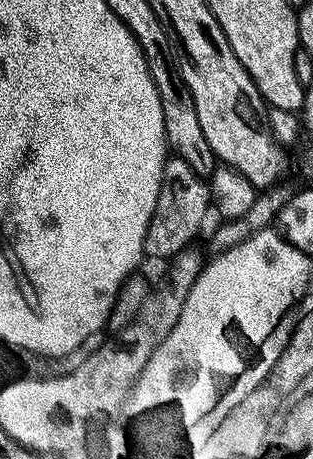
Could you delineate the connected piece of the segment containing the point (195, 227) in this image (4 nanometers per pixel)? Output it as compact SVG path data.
M170 156L165 163L165 174L161 176L159 199L145 232L144 252L153 257L176 257L194 244L193 236L200 231L208 213L211 213L211 198L206 182L196 177L183 159Z

